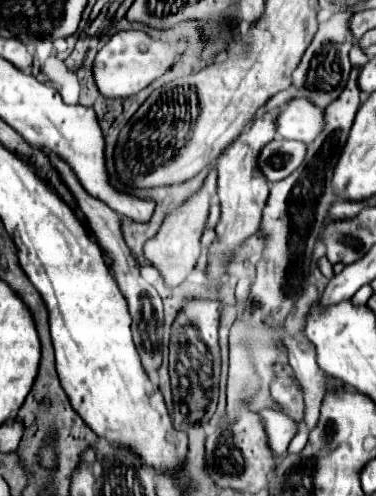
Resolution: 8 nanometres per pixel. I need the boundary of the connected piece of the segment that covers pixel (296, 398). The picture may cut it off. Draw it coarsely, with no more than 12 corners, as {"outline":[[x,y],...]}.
{"outline":[[288,364],[274,366],[270,394],[296,424],[304,422],[302,388]]}

